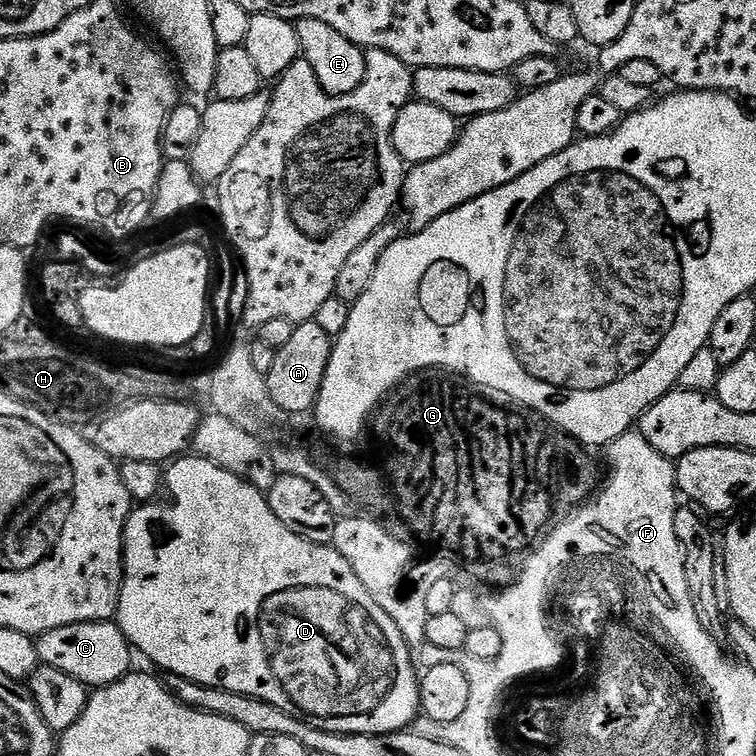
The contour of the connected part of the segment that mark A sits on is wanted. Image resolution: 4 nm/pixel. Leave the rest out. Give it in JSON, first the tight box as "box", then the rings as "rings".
{"box":[267,320,334,413],"rings":[[[307,320],[296,325],[294,334],[287,340],[286,346],[276,349],[274,366],[270,366],[267,374],[267,384],[270,398],[285,412],[311,413],[316,407],[316,399],[322,390],[322,378],[326,378],[326,366],[330,366],[330,354],[334,337],[326,334],[322,326],[315,320]]]}

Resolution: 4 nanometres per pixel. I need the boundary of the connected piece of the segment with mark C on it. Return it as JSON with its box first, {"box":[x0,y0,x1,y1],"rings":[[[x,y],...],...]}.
{"box":[36,622,134,690],"rings":[[[116,622],[71,624],[55,628],[36,640],[36,649],[40,655],[41,665],[62,670],[62,674],[78,678],[78,682],[92,690],[118,682],[134,668],[132,664],[134,649]]]}

